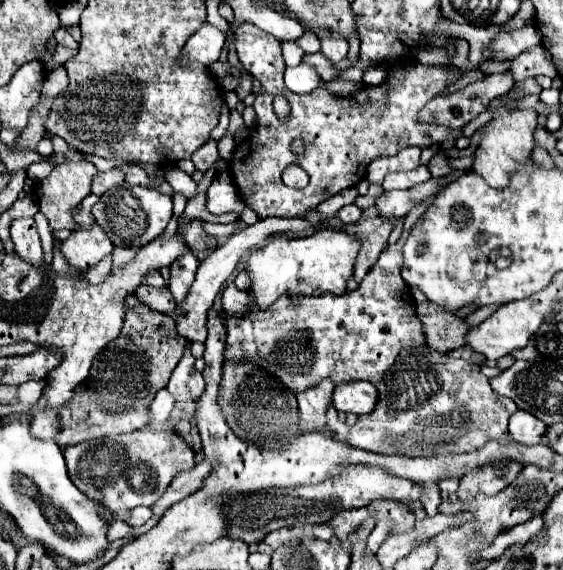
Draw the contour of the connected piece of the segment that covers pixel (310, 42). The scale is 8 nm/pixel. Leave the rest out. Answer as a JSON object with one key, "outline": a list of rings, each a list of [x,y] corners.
{"outline":[[[304,32],[302,38],[296,40],[296,44],[306,52],[306,54],[314,54],[314,52],[320,52],[320,40],[312,34],[312,32]]]}

